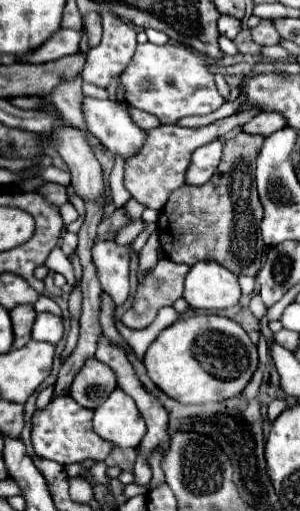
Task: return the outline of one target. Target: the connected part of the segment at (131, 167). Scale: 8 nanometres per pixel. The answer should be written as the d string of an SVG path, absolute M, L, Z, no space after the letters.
M248 111L248 115L234 113L226 119L220 119L212 125L206 125L200 129L184 129L178 125L158 125L154 129L148 129L142 149L132 159L128 159L124 165L126 189L144 207L160 211L164 207L164 203L168 201L170 193L180 189L182 185L186 185L186 171L188 171L194 149L200 147L202 143L210 143L212 139L220 139L220 137L228 135L234 127L242 127L246 123L246 119L252 119L252 115L256 115L256 113L260 113L260 111Z

